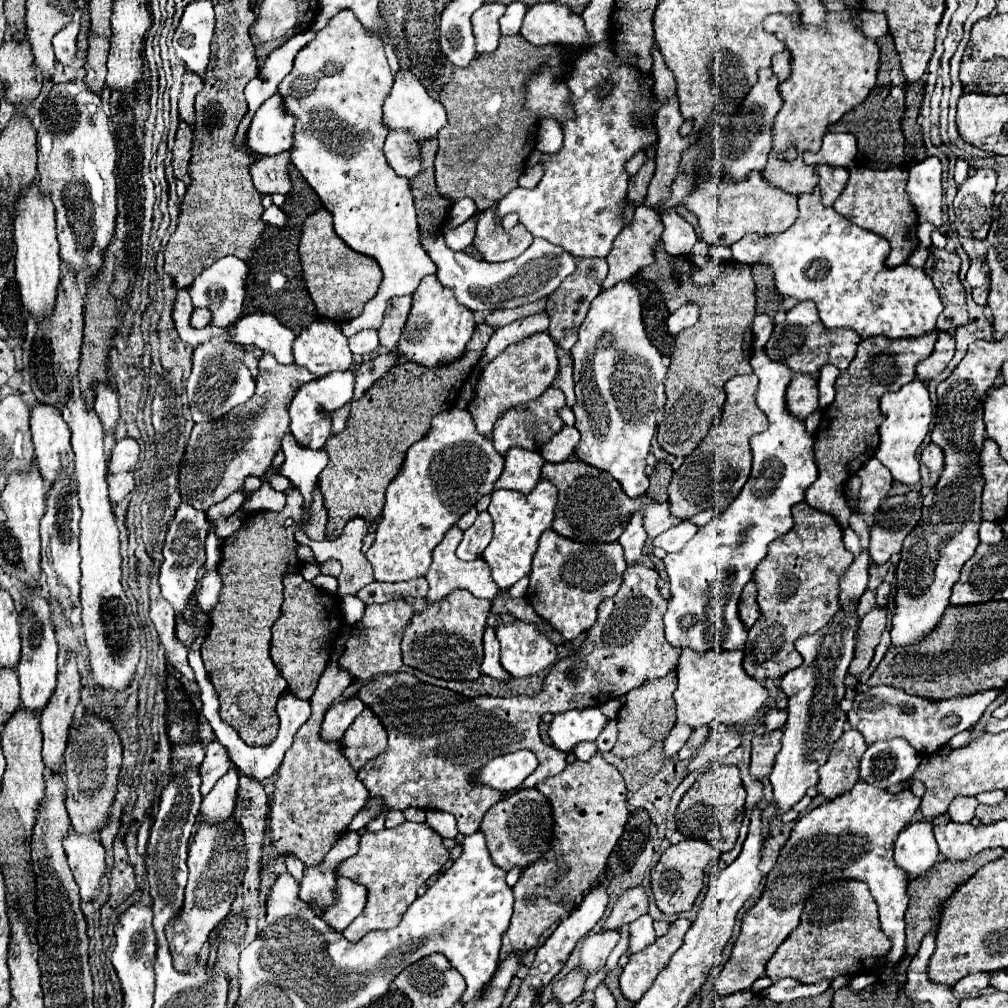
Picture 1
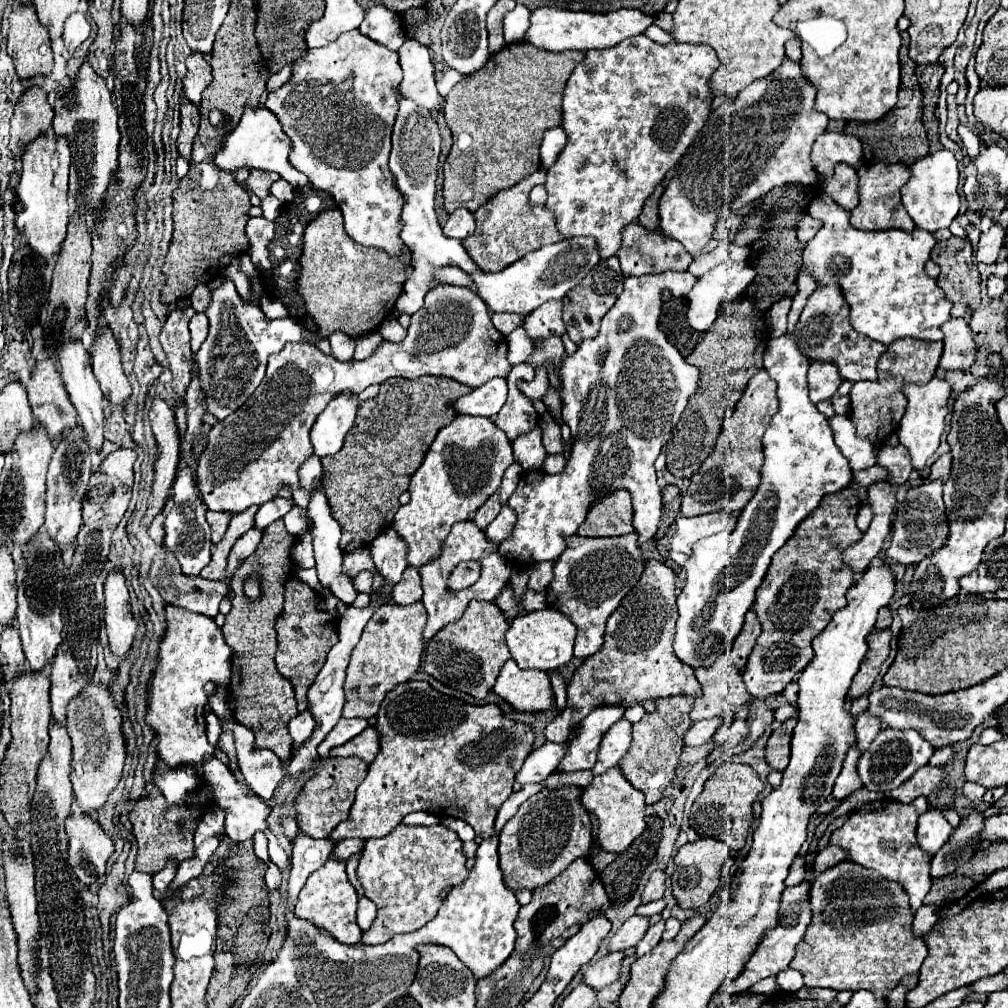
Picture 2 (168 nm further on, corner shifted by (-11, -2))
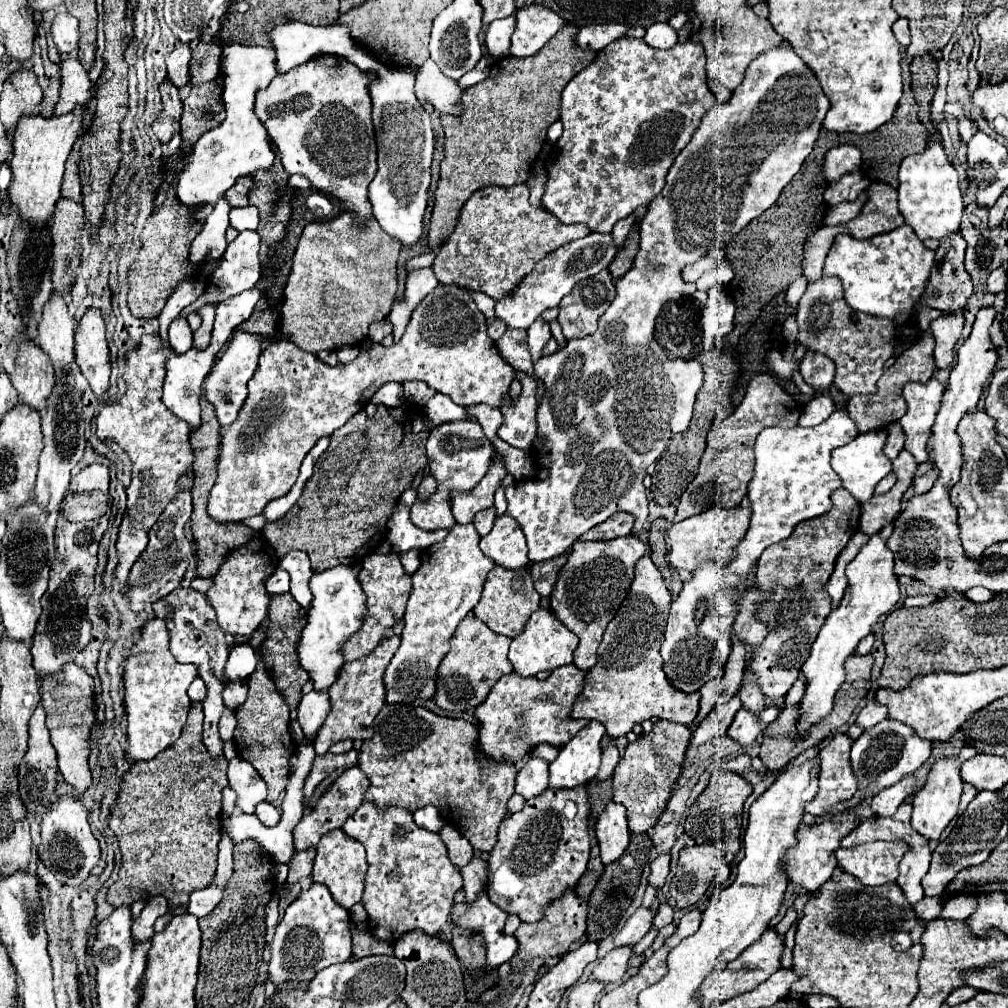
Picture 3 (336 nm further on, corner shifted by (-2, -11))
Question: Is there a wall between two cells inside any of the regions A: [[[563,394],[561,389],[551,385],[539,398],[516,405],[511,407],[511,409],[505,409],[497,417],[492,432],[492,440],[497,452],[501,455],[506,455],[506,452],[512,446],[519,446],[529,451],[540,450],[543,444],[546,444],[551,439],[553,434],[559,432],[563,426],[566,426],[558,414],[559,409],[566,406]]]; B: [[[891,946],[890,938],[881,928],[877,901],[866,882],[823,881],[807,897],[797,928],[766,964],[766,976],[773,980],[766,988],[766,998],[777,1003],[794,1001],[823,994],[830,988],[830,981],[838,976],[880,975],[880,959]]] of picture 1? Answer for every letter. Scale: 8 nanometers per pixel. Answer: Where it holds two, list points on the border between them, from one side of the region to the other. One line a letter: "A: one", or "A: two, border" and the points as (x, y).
A: one
B: two, border (829, 981), (820, 980), (809, 984), (784, 977), (773, 982)

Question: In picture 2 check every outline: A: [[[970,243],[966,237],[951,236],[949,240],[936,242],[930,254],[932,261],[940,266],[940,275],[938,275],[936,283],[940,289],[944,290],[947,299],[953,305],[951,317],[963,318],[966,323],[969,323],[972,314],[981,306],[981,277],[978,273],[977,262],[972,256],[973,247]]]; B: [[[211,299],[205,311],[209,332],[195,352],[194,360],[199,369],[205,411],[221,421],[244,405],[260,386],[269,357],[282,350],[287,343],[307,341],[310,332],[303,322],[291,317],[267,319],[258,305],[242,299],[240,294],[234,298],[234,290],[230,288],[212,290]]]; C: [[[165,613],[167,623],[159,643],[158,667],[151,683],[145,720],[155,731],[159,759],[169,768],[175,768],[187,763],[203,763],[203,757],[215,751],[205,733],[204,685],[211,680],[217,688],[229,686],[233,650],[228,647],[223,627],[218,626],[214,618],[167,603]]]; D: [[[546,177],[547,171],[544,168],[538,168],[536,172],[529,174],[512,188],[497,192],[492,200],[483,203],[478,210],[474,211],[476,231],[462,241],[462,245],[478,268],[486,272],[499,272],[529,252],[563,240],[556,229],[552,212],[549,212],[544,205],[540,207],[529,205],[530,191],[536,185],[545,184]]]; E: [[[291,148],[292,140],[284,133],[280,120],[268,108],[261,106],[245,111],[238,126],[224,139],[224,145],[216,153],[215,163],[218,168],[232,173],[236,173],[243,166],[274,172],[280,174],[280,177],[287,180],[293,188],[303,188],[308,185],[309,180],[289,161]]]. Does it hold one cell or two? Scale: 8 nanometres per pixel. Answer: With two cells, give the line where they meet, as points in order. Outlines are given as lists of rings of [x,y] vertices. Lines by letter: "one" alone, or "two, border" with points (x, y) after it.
A: one
B: one
C: one
D: one
E: one

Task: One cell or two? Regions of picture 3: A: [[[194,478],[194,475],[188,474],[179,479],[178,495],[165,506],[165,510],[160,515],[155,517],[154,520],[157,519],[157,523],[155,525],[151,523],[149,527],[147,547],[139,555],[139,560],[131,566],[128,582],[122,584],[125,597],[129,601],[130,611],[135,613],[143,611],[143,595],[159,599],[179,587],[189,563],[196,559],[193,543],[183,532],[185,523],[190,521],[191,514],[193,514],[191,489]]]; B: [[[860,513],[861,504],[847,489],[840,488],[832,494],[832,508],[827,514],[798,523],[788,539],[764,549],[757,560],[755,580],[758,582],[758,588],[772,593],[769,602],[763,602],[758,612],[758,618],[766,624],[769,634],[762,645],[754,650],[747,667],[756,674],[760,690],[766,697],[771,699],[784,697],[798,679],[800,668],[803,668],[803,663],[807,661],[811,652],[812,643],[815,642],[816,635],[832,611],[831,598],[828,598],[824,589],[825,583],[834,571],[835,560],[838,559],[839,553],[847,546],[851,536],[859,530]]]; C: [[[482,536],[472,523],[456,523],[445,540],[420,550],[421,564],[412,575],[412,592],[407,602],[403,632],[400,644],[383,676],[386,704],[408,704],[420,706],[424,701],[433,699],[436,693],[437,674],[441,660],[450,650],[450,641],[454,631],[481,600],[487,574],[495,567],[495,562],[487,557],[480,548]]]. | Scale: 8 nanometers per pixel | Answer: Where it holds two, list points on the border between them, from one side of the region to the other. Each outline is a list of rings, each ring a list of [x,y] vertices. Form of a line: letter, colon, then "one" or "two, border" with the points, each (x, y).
A: one
B: one
C: one

